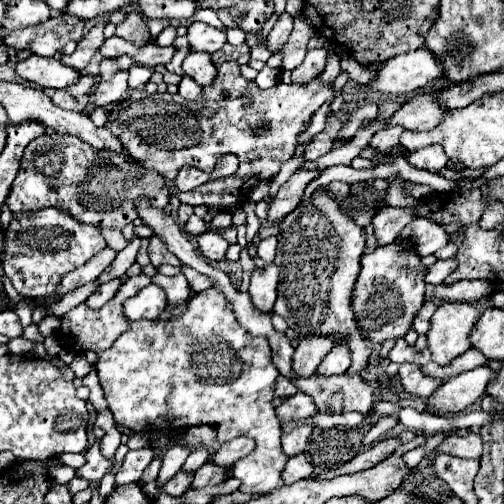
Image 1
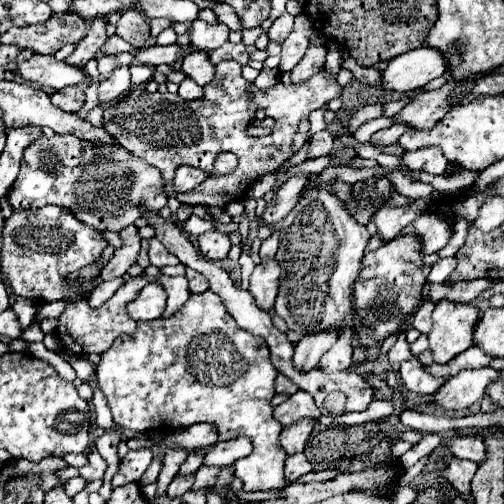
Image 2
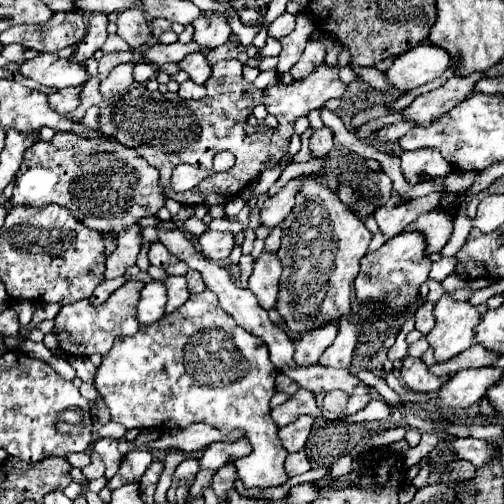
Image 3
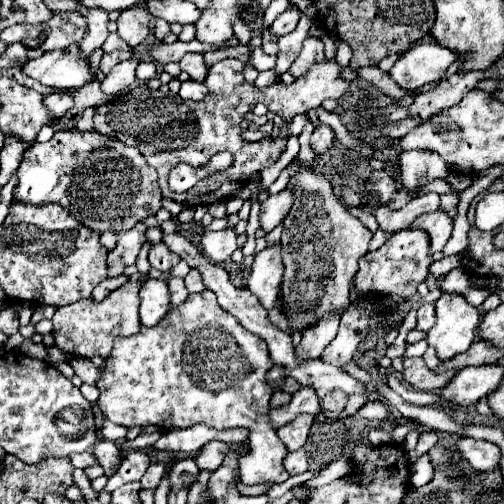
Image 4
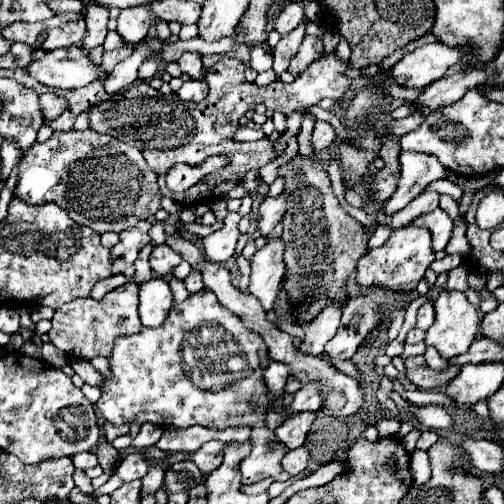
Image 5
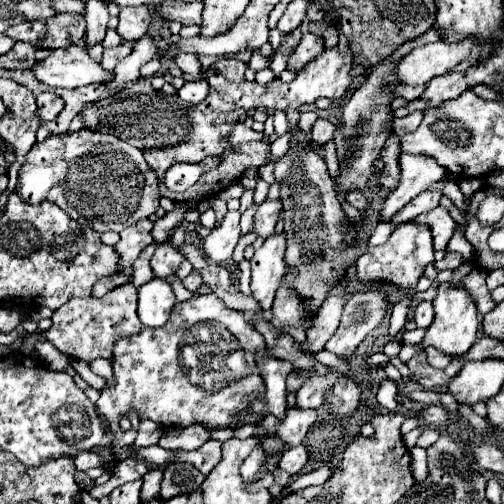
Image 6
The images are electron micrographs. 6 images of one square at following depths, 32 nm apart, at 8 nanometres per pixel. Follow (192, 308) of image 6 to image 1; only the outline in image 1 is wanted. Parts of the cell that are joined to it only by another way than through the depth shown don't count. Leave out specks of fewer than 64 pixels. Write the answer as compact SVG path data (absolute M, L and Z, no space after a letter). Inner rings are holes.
M214 288L190 296L186 310L176 318L134 322L130 332L124 332L108 350L98 352L96 372L118 426L130 428L132 432L170 432L202 422L214 426L220 436L248 436L256 442L256 448L232 466L232 476L242 482L240 490L254 494L284 486L282 470L288 456L280 446L282 426L272 406L278 370L270 360L270 346L264 338L252 336L238 326L228 302Z

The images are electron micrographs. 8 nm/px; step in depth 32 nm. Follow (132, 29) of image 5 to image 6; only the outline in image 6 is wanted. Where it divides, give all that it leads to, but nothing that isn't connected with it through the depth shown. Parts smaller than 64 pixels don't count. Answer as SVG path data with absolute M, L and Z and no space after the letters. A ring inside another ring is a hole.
M126 6L120 10L118 18L120 22L116 30L124 40L138 40L140 36L144 36L152 20L148 6Z

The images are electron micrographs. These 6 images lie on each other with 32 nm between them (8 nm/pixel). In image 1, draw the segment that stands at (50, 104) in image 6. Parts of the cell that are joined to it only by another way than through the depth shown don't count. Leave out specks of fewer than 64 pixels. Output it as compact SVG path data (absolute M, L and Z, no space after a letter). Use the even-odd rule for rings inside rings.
M82 76L78 84L68 86L64 90L56 90L52 96L52 102L64 110L74 110L80 112L84 110L86 102L88 102L88 92L94 86L94 78L92 76Z

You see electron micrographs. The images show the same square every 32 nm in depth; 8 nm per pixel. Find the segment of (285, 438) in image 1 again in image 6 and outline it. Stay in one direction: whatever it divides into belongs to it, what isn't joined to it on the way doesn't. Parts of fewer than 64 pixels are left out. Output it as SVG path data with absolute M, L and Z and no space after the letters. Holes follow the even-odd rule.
M290 406L286 410L286 418L282 424L276 426L276 434L288 444L288 446L298 446L306 432L310 430L310 426L316 422L318 414L312 408L298 408L298 406Z

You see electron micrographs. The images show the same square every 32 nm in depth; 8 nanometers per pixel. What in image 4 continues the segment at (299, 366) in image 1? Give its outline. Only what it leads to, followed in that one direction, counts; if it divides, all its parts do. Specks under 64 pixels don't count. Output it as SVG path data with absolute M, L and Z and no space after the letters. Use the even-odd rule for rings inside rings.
M326 312L314 326L308 326L302 334L300 344L296 346L296 354L300 360L320 358L326 344L336 336L340 324L340 312Z

